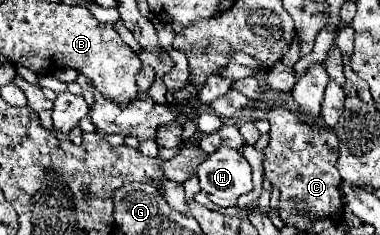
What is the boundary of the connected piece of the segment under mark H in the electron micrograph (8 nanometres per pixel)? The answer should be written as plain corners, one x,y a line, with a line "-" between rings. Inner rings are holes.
220,148
208,154
196,168
196,174
200,188
221,207
235,206
242,194
252,190
250,164
232,148

